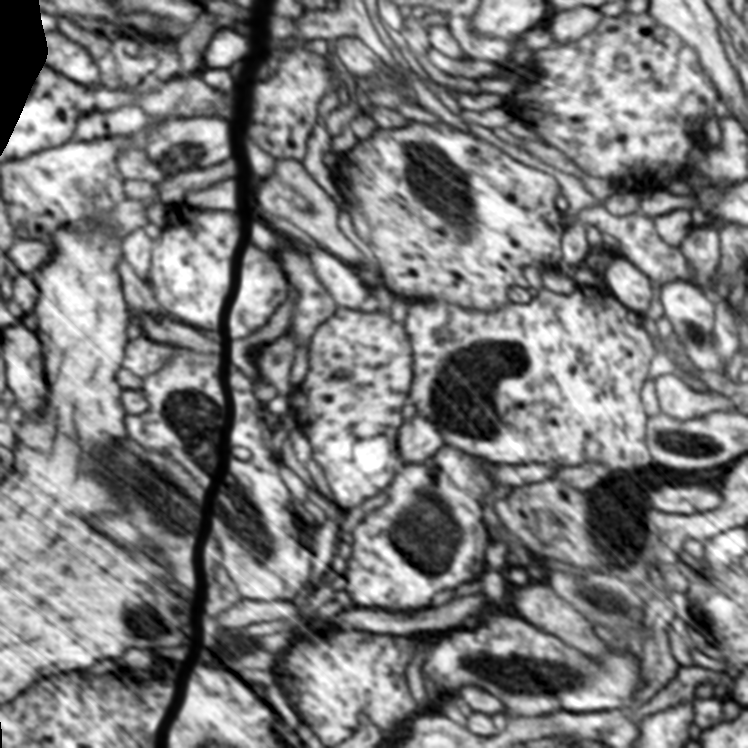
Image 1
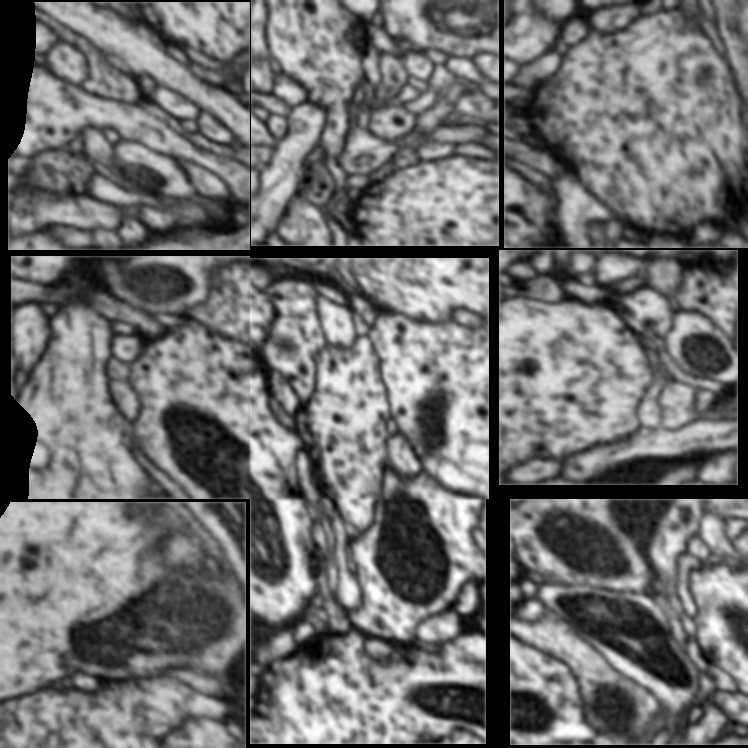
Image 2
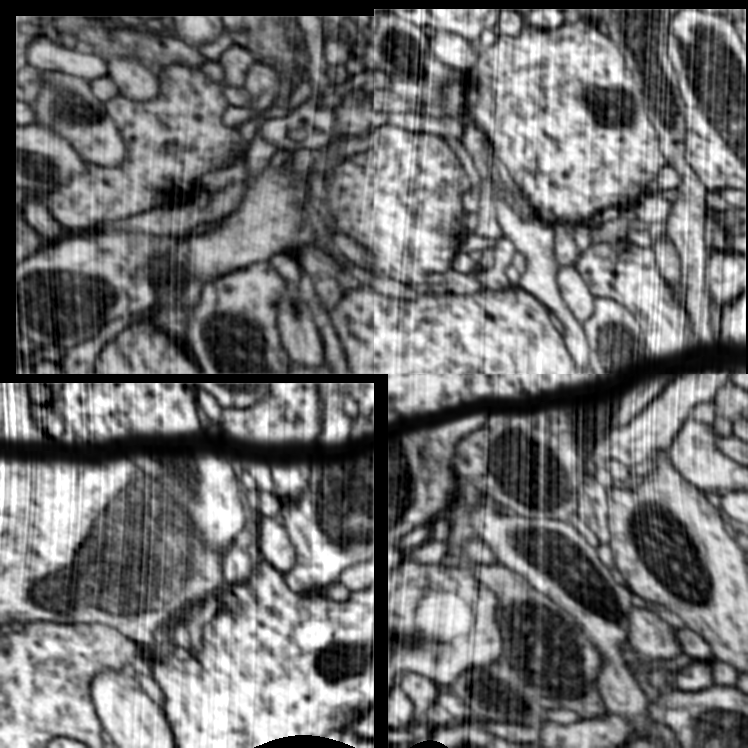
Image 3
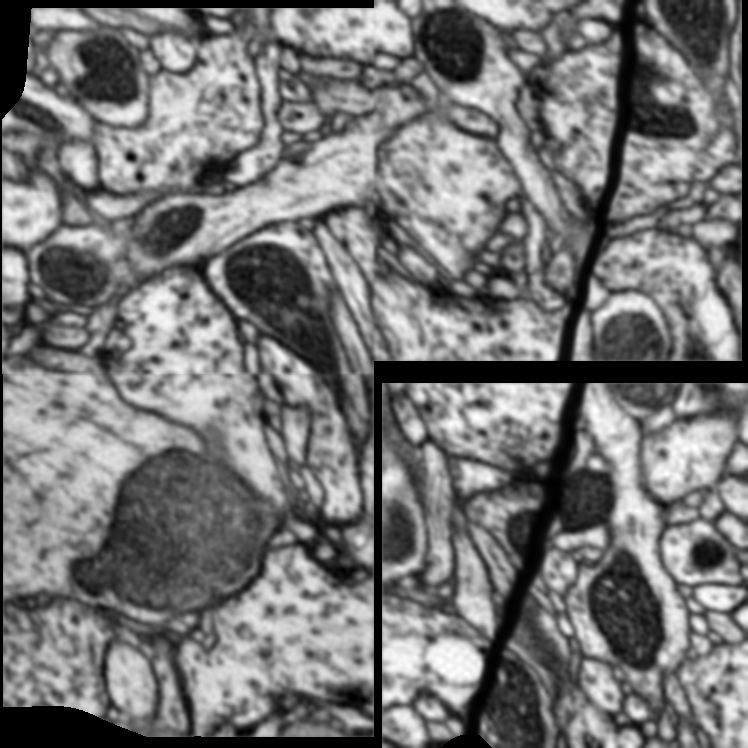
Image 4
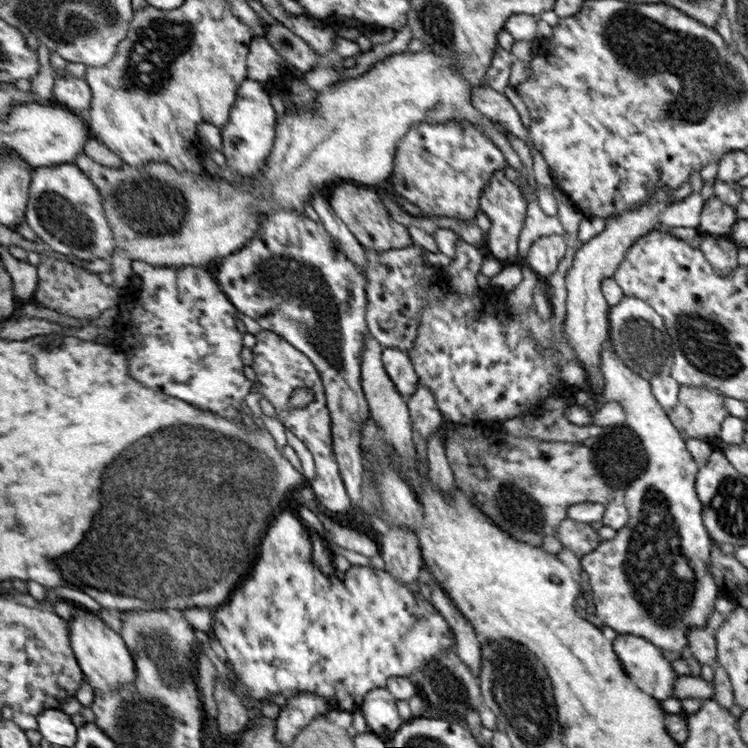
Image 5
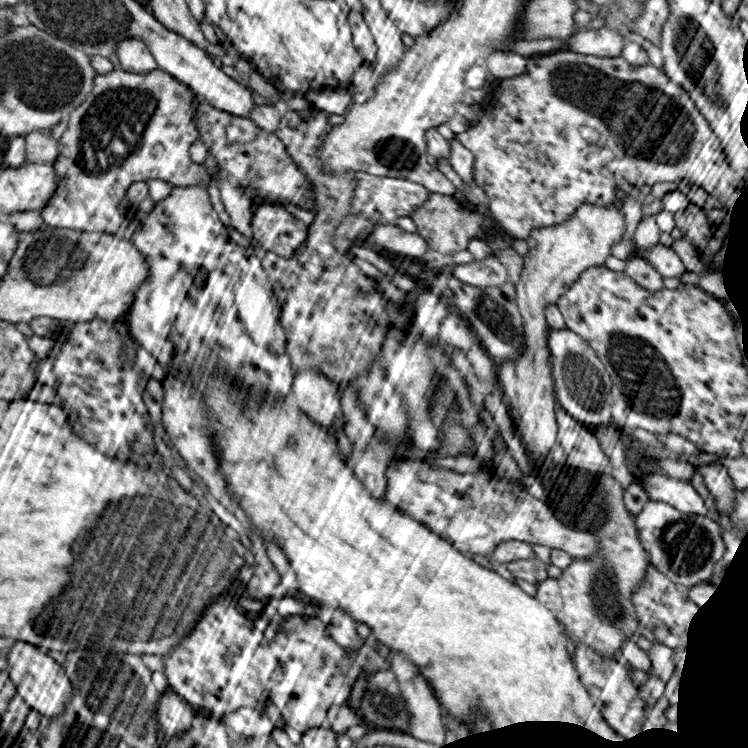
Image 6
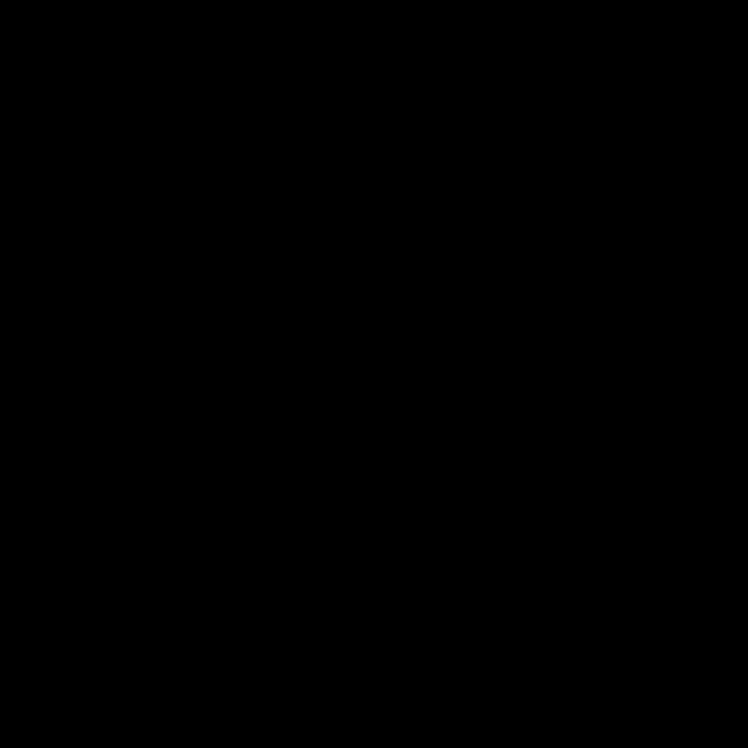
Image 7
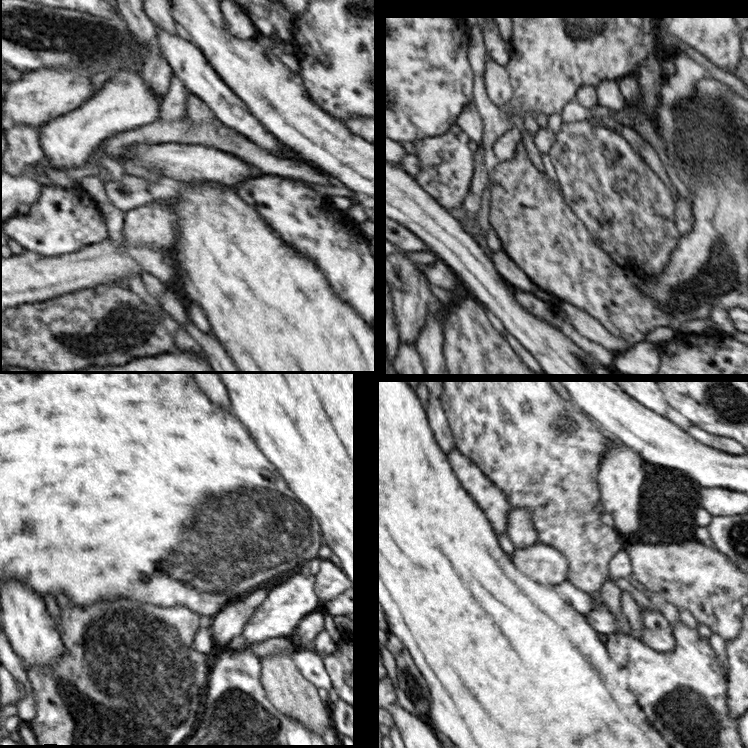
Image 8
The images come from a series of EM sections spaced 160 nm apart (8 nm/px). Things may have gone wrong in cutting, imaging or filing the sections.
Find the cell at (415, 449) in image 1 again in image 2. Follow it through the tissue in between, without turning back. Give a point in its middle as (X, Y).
(400, 455)

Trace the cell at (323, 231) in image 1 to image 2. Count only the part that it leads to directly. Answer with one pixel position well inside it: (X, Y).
(305, 227)

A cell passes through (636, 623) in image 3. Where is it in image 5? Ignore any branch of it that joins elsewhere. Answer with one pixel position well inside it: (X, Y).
(653, 673)

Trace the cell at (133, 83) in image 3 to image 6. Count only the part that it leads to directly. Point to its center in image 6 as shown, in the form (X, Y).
(133, 55)

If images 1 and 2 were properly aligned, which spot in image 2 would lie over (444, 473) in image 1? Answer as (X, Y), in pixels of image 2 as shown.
(424, 499)

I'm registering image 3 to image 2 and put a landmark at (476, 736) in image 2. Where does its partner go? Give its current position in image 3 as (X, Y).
(426, 675)

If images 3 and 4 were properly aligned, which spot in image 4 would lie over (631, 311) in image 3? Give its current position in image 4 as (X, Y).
(658, 301)

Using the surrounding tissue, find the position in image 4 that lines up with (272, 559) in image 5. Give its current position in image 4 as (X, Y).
(275, 576)

